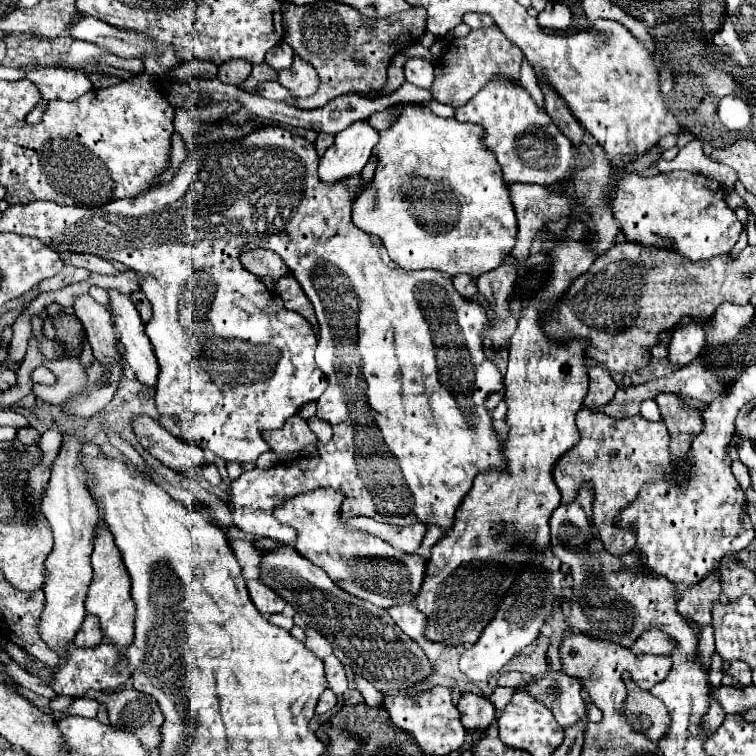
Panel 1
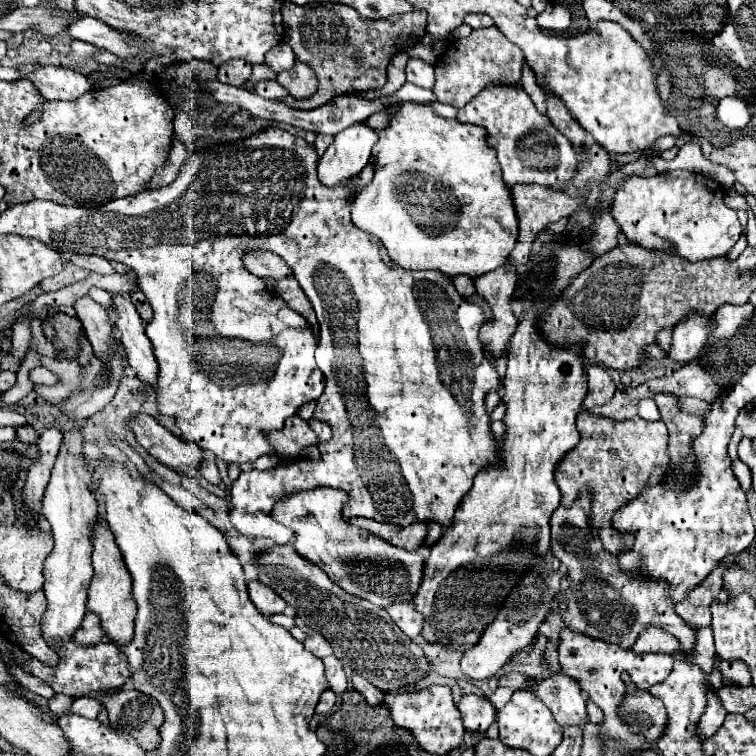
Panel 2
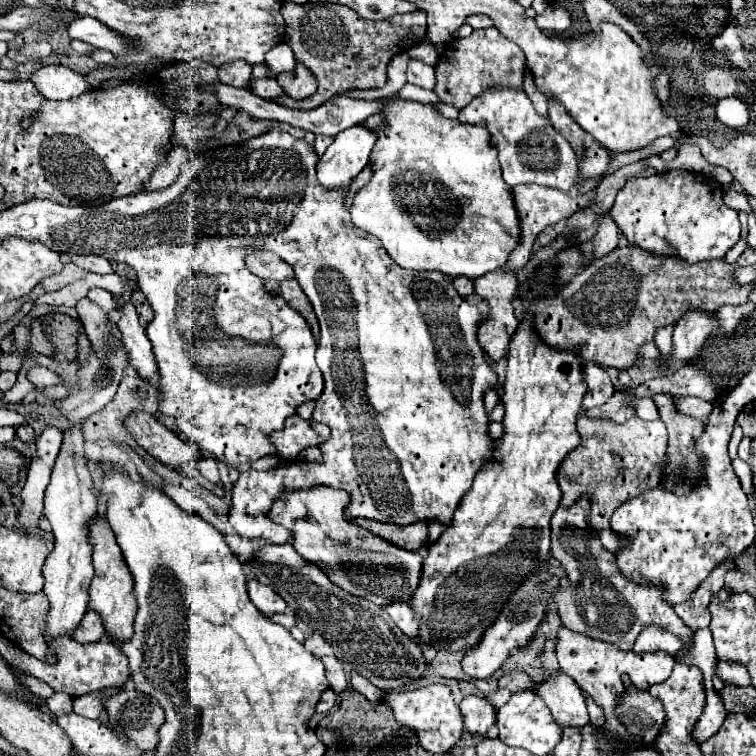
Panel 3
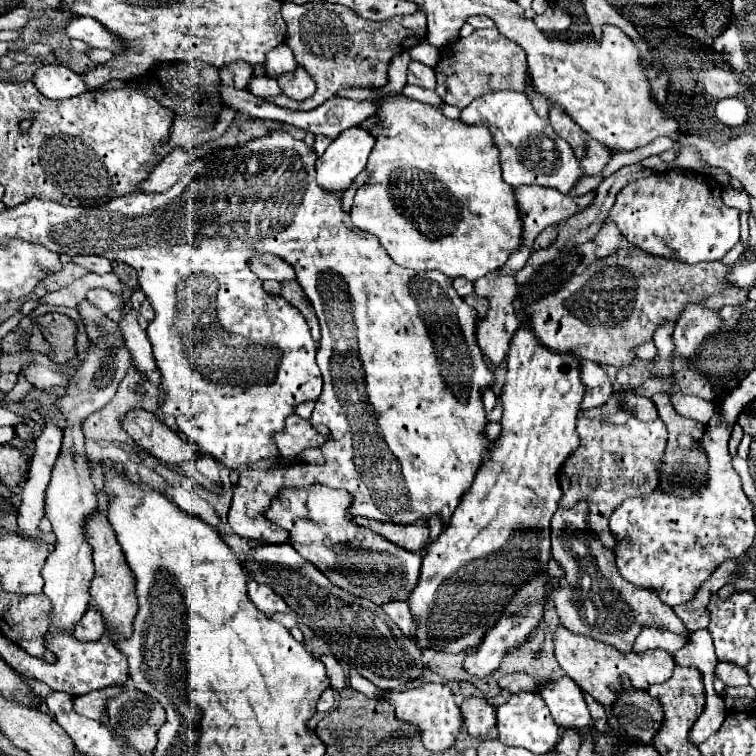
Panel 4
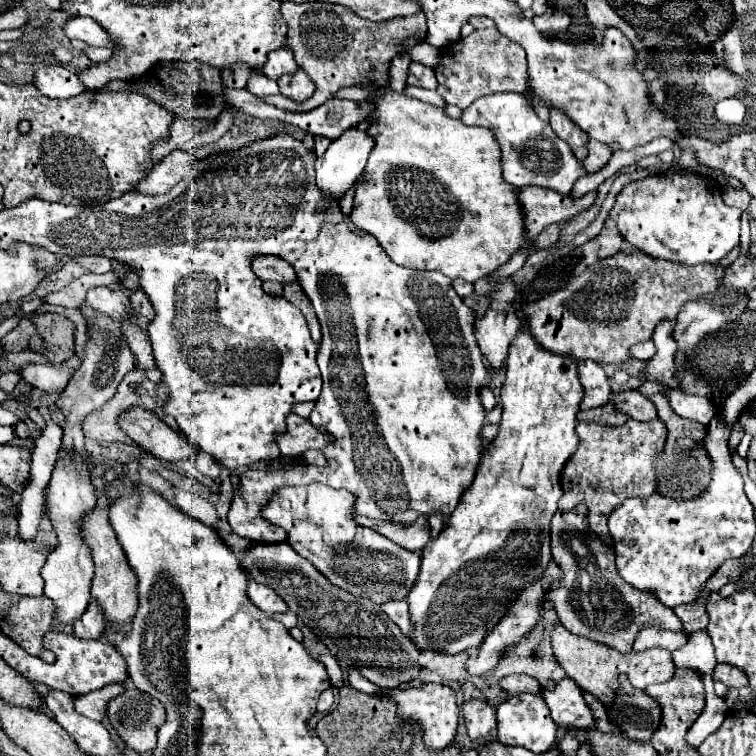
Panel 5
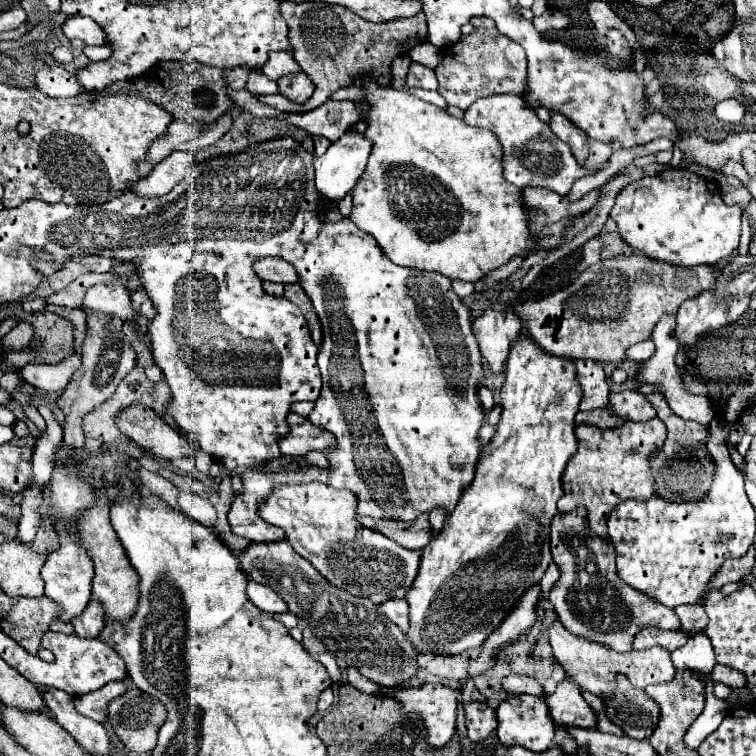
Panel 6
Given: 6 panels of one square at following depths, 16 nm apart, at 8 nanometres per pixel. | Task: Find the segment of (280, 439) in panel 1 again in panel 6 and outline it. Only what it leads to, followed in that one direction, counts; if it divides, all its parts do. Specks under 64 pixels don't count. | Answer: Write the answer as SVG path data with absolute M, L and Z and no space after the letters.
M290 412L288 424L290 424L292 432L288 436L284 436L284 440L280 442L282 454L306 456L310 450L324 452L324 450L336 448L336 438L332 436L332 432L328 432L320 426L314 426L306 416Z

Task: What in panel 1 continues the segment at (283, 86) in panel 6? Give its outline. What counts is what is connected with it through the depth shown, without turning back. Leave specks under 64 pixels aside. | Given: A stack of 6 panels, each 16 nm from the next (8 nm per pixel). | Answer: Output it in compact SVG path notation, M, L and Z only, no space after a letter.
M298 56L294 58L294 64L290 70L282 70L278 74L278 82L284 88L288 88L292 96L298 96L298 98L312 96L318 88L318 76L314 68L310 68L310 64L306 64Z

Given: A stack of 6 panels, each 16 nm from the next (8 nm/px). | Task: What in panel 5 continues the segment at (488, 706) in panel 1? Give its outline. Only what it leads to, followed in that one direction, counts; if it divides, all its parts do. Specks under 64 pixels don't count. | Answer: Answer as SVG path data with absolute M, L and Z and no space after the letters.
M468 700L462 704L468 736L472 740L484 740L492 728L496 728L496 710L484 700Z

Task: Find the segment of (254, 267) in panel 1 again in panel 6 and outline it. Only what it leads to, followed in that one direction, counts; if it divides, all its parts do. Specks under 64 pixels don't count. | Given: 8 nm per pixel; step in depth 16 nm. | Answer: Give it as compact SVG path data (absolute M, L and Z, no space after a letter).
M264 258L256 262L256 274L262 276L262 280L268 282L280 282L280 284L296 284L300 282L300 276L296 268L280 258Z

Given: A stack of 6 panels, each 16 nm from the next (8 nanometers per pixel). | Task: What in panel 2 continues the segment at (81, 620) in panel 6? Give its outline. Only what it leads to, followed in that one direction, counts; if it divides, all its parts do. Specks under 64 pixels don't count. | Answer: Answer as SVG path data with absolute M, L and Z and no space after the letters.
M86 612L80 628L76 630L74 638L78 644L98 644L104 636L104 630L102 630L102 624L100 624L100 618L96 618L96 614L92 612Z

